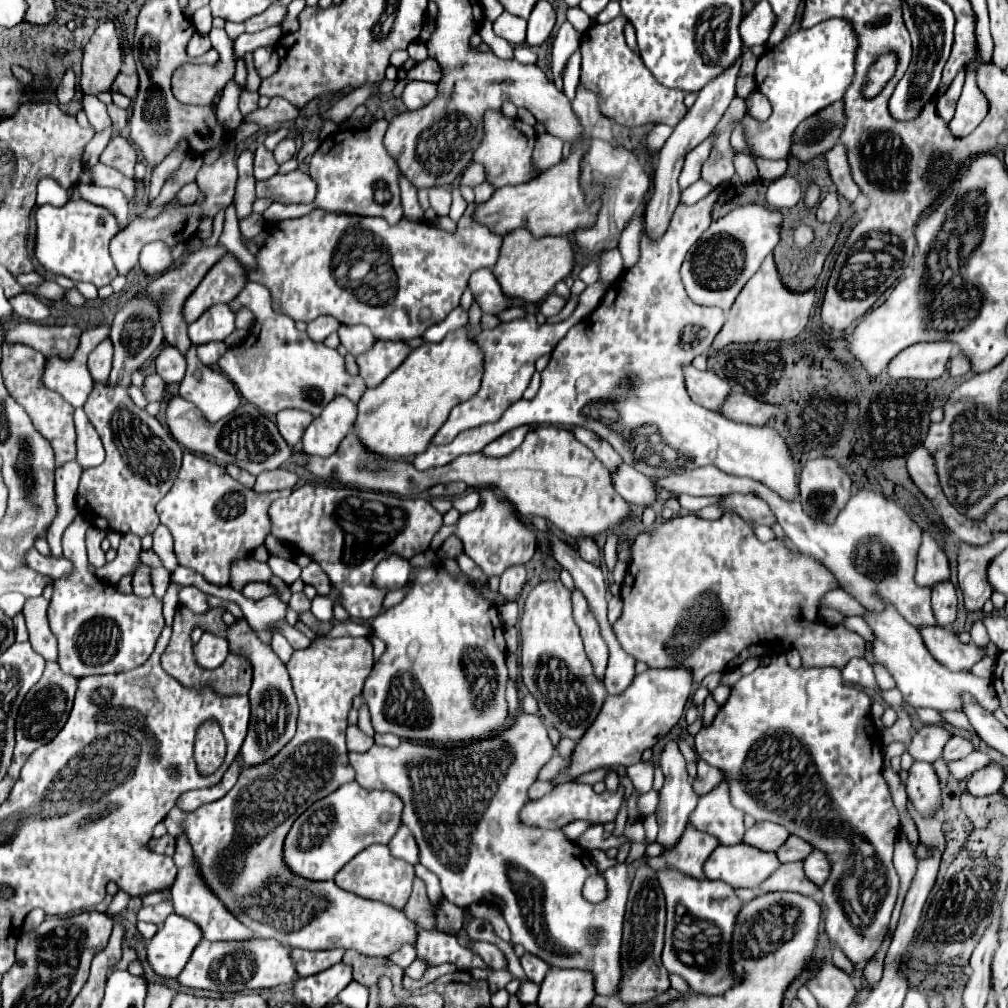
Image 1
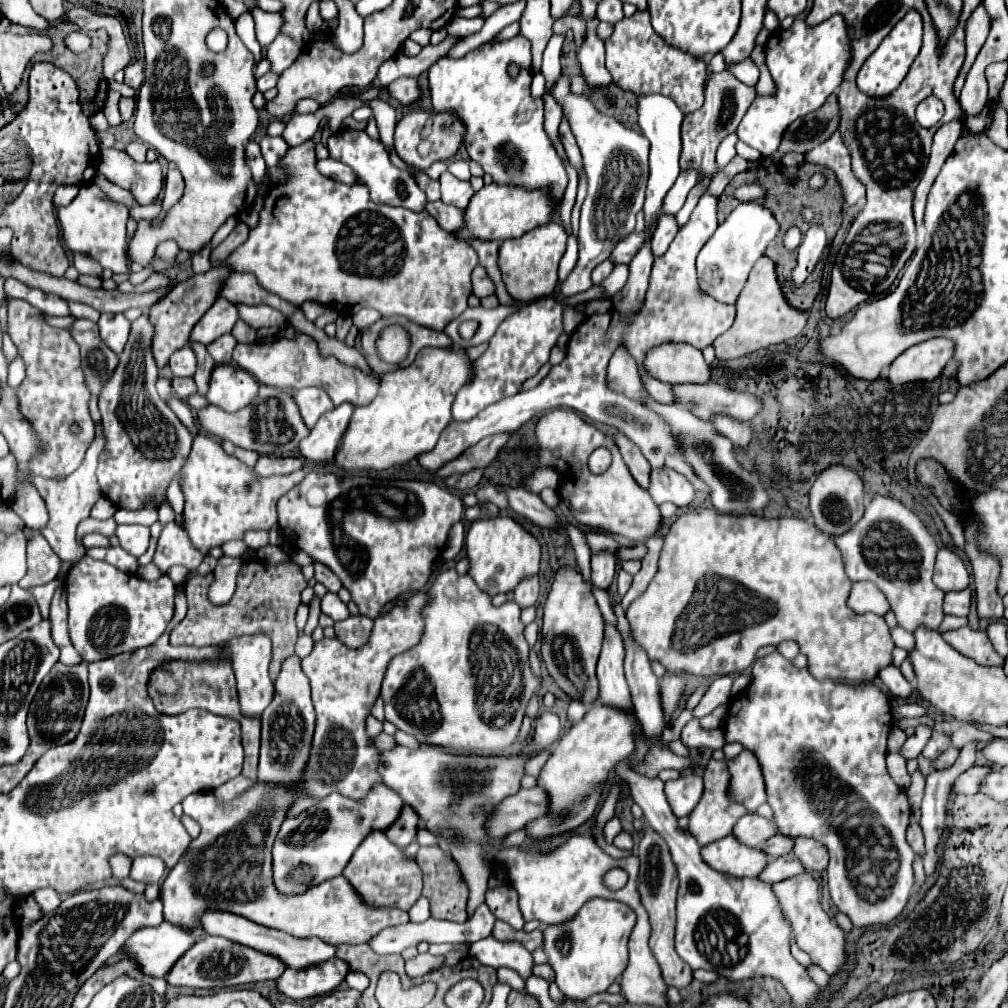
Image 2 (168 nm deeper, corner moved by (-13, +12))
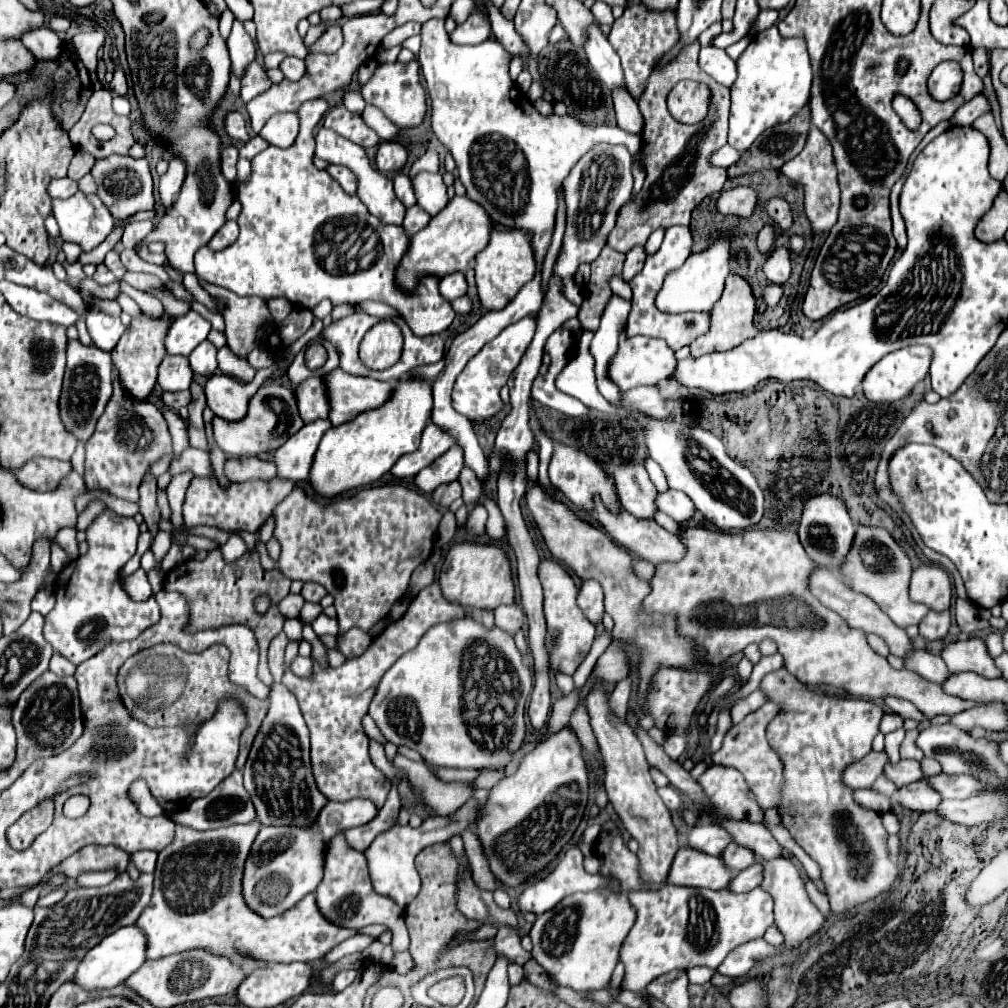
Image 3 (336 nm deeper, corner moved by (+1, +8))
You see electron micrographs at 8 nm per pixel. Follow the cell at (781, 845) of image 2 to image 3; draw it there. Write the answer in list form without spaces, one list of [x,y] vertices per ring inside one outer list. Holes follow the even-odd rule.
[[[728,844],[726,850],[722,852],[722,862],[724,862],[724,866],[726,866],[728,870],[740,872],[740,870],[744,870],[746,866],[754,864],[754,862],[756,862],[756,856],[754,856],[754,852],[746,850],[746,848],[742,848],[742,846]]]

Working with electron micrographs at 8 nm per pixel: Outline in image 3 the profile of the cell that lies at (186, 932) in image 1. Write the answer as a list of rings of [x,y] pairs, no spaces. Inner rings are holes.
[[[126,926],[116,930],[114,934],[108,934],[100,944],[96,944],[92,950],[86,952],[86,956],[76,968],[72,982],[88,992],[108,990],[124,982],[130,974],[134,974],[134,970],[138,970],[144,964],[144,960],[146,960],[146,936],[136,926]]]

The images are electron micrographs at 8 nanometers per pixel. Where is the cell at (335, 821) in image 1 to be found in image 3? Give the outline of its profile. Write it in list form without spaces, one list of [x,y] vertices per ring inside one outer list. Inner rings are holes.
[[[354,798],[350,802],[328,802],[322,808],[316,824],[310,828],[262,826],[250,848],[250,858],[246,858],[244,864],[242,896],[246,906],[262,918],[284,914],[286,910],[296,906],[306,894],[312,894],[322,880],[326,842],[342,830],[370,822],[376,812],[378,810],[372,802]]]

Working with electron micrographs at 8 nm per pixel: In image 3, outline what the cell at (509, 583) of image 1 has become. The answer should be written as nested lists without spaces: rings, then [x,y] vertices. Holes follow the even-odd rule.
[[[518,604],[498,606],[494,616],[496,616],[496,626],[504,630],[508,636],[514,636],[524,626],[524,614]]]

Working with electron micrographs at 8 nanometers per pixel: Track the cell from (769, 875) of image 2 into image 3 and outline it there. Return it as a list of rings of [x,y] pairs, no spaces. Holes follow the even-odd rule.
[[[752,864],[752,866],[748,866],[746,870],[738,872],[738,874],[730,880],[728,888],[730,888],[730,892],[748,892],[748,890],[756,888],[758,882],[762,882],[762,868],[760,868],[758,864]]]

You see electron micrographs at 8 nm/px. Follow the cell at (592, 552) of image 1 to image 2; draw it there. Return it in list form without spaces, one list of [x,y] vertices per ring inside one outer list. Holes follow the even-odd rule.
[[[600,550],[592,556],[592,582],[604,590],[610,588],[614,578],[614,566],[616,558],[610,550]]]

